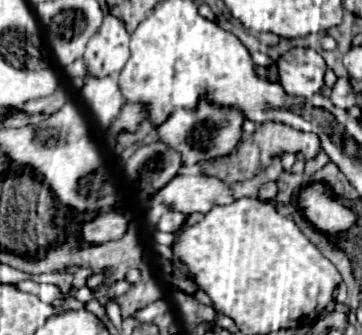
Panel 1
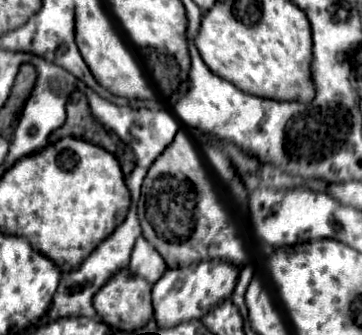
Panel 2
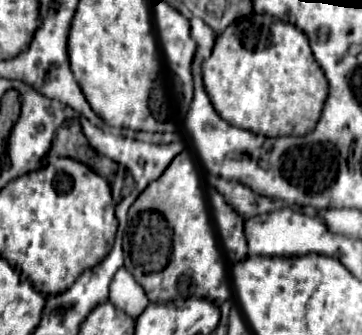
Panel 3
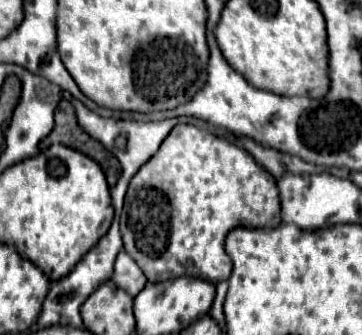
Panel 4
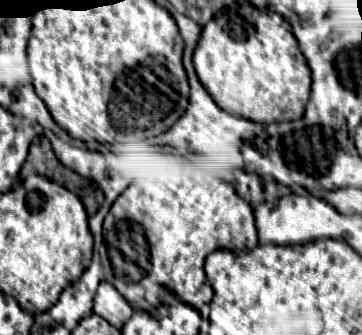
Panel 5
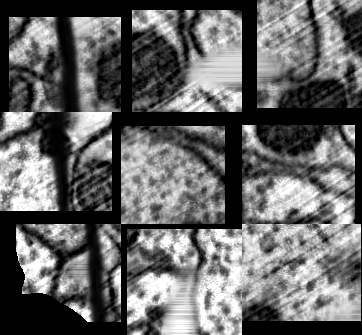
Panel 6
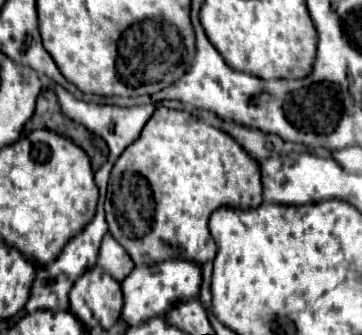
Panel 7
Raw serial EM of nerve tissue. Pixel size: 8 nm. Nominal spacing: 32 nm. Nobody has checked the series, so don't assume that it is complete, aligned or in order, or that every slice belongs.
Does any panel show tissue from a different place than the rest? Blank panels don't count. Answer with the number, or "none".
1

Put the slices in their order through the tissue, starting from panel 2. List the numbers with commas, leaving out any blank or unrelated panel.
2, 4, 6, 7, 5, 3

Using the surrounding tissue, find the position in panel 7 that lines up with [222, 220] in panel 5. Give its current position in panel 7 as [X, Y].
[227, 178]

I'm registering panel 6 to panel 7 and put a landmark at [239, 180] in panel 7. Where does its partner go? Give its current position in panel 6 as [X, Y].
[206, 201]

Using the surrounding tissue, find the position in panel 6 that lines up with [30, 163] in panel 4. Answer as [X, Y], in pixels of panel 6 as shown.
[26, 136]

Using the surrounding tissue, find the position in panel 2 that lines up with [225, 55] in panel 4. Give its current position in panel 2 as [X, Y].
[209, 64]

